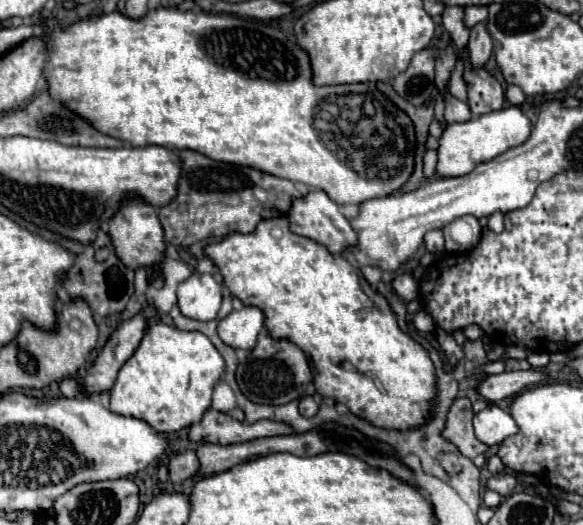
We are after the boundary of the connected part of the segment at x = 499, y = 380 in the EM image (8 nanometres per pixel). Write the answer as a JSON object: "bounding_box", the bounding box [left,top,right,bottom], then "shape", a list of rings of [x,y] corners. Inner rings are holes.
{"bounding_box":[478,370,544,402],"shape":[[[526,370],[526,372],[502,372],[502,374],[492,374],[486,376],[478,386],[478,394],[490,402],[500,402],[508,396],[516,396],[518,392],[522,392],[526,386],[542,382],[544,376],[540,372],[534,370]]]}

